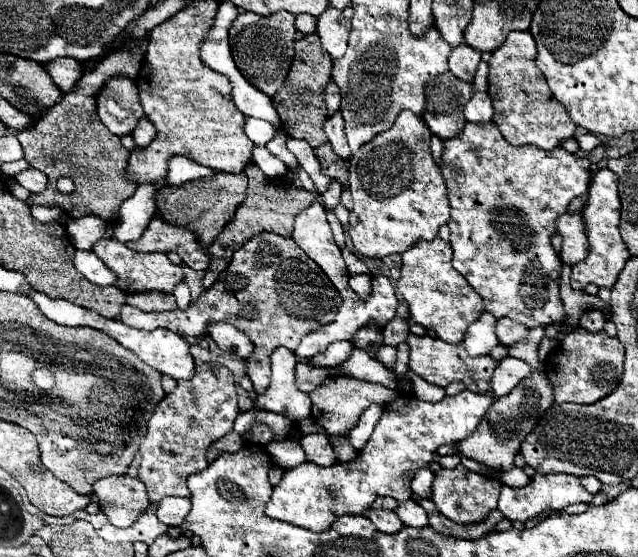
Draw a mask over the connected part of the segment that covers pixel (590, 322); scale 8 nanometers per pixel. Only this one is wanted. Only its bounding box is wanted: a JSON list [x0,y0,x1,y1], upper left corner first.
[579,309,605,333]

